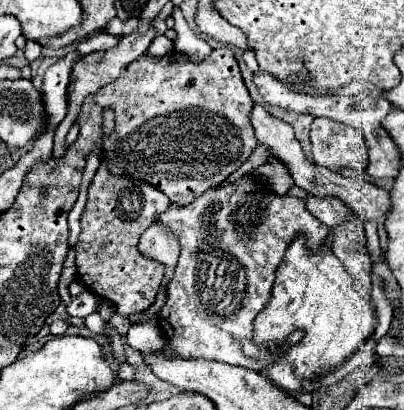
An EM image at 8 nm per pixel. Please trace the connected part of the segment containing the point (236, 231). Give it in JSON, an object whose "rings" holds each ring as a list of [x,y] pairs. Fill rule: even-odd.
{"rings":[[[248,175],[234,183],[212,187],[186,207],[170,203],[170,207],[156,223],[168,223],[168,229],[180,241],[180,259],[168,283],[168,301],[158,313],[158,323],[164,331],[168,331],[170,343],[170,349],[166,349],[164,355],[222,361],[228,365],[242,365],[254,371],[262,371],[268,363],[274,361],[274,355],[252,343],[252,321],[270,299],[274,271],[280,265],[286,247],[298,233],[306,235],[310,247],[318,247],[330,229],[314,215],[310,215],[310,211],[306,211],[302,199],[292,199],[290,195],[280,197],[272,191],[258,191]]]}

